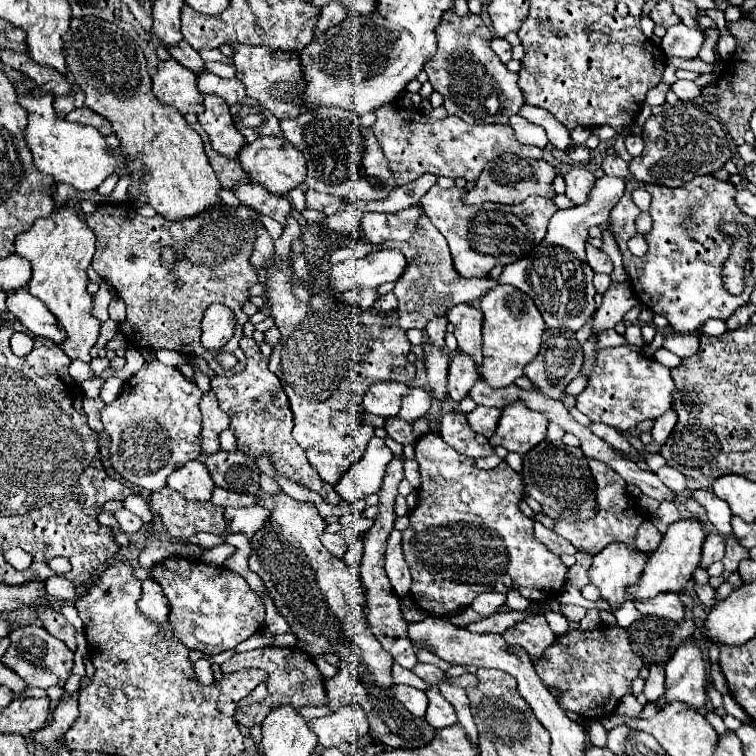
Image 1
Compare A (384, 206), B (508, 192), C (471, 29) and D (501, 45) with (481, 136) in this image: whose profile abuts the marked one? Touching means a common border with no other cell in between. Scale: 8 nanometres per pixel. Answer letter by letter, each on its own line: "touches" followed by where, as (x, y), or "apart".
A: touches (417, 178)
B: touches (504, 154)
C: touches (478, 123)
D: apart

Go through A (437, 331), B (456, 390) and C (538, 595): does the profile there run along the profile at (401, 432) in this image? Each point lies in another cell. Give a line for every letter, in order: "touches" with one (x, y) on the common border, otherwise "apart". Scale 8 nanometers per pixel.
A: apart
B: apart
C: touches (422, 435)

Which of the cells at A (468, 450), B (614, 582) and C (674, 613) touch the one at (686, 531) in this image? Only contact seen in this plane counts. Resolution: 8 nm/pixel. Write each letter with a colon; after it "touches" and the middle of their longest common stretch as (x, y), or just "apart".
A: apart
B: touches (638, 581)
C: touches (655, 595)

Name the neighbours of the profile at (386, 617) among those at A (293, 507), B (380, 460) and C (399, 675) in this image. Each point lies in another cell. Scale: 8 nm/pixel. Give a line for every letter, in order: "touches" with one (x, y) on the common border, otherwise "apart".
A: touches (369, 624)
B: touches (384, 474)
C: touches (403, 666)

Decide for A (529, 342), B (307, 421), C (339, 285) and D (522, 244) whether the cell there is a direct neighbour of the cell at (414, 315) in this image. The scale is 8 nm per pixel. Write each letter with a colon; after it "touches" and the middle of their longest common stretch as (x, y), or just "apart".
A: touches (487, 291)
B: touches (401, 326)
C: touches (406, 263)
D: touches (449, 250)

